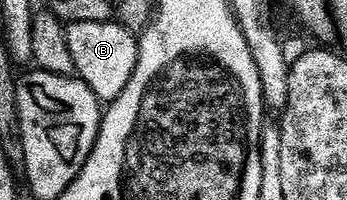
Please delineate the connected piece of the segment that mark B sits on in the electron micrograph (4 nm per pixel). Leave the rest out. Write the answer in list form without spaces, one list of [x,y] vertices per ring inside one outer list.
[[[115,20],[106,23],[74,23],[67,26],[66,32],[79,80],[85,81],[102,103],[117,101],[136,74],[136,64],[140,59],[137,34],[131,33],[125,25]]]

